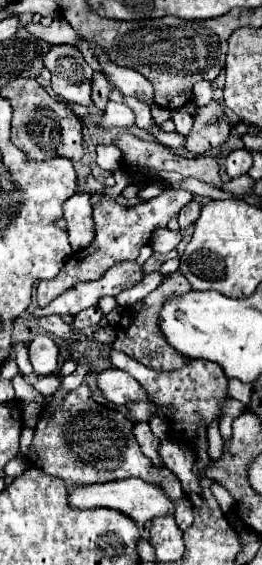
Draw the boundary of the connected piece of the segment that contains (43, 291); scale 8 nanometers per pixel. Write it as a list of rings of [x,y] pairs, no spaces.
[[[167,188],[163,194],[159,194],[153,200],[139,202],[137,206],[123,206],[115,200],[99,200],[93,204],[93,220],[95,220],[95,238],[93,242],[83,250],[75,252],[67,264],[61,268],[59,276],[55,280],[41,280],[37,284],[37,304],[45,308],[51,300],[55,300],[59,294],[63,294],[67,288],[73,288],[77,282],[91,282],[99,280],[115,262],[119,260],[135,260],[139,256],[141,246],[149,244],[151,234],[157,228],[165,228],[167,222],[193,198],[187,190],[171,190]]]

